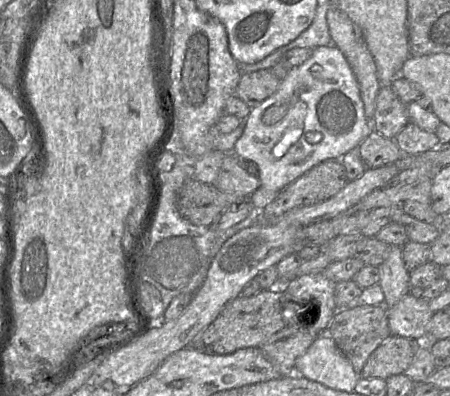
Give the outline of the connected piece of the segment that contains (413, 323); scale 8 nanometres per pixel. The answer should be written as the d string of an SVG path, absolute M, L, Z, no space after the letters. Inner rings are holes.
M406 294L396 305L387 309L388 325L392 335L425 341L428 324L434 312L425 299Z

